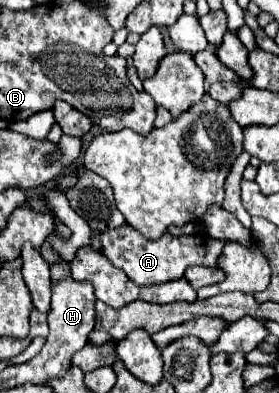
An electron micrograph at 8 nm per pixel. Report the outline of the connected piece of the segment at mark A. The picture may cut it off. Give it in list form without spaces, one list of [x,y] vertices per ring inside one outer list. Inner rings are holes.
[[[125,223],[121,229],[111,229],[101,235],[103,243],[103,255],[119,269],[127,273],[131,281],[137,285],[157,285],[167,283],[173,279],[181,279],[185,269],[191,265],[203,265],[203,267],[219,267],[217,259],[223,251],[221,241],[205,235],[205,233],[193,233],[193,235],[181,235],[171,237],[171,233],[163,233],[157,241],[145,241],[137,229],[133,229],[129,223]]]

